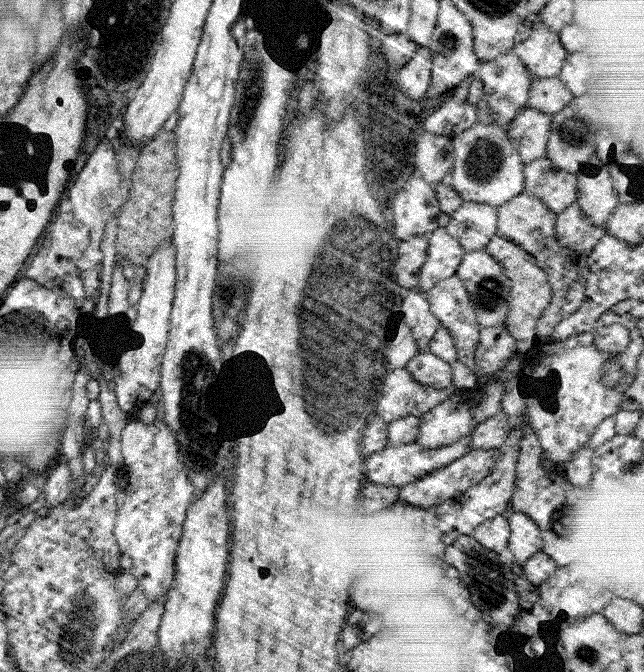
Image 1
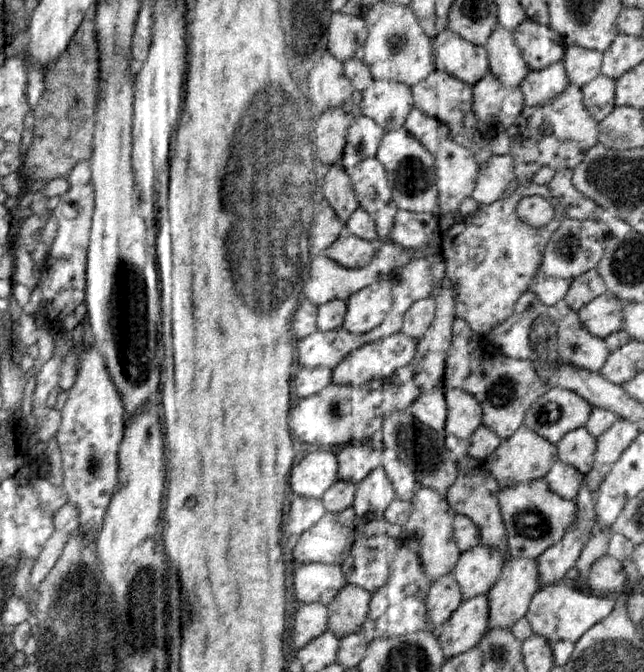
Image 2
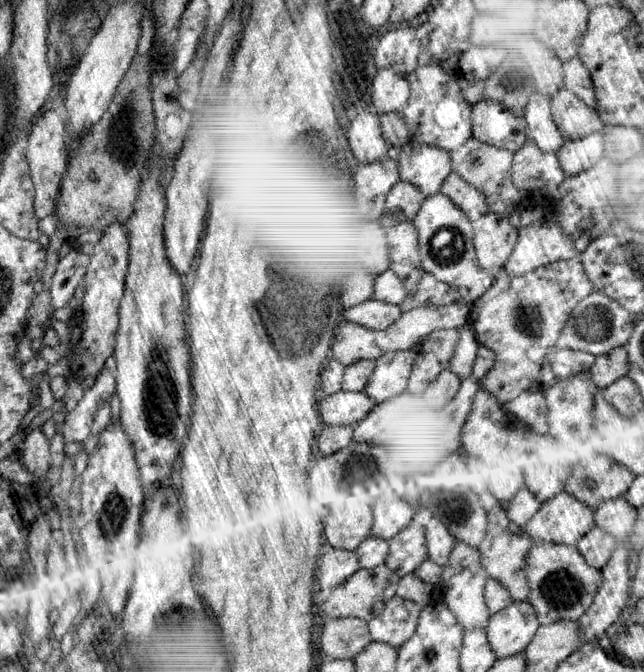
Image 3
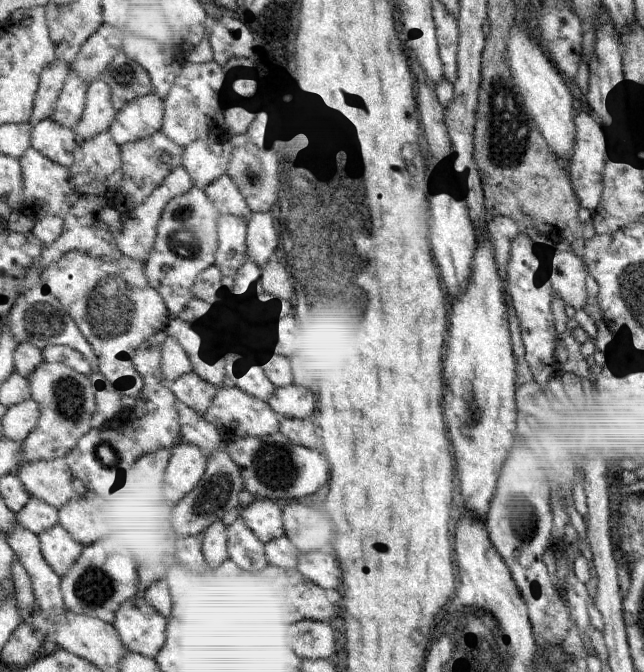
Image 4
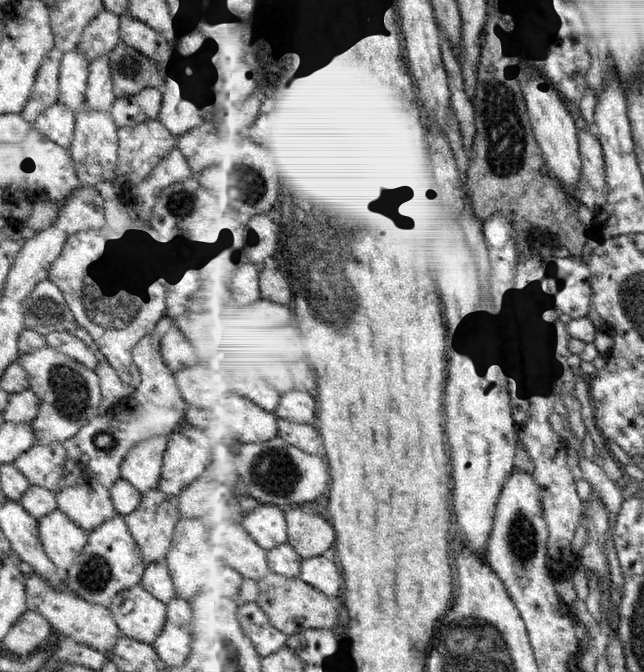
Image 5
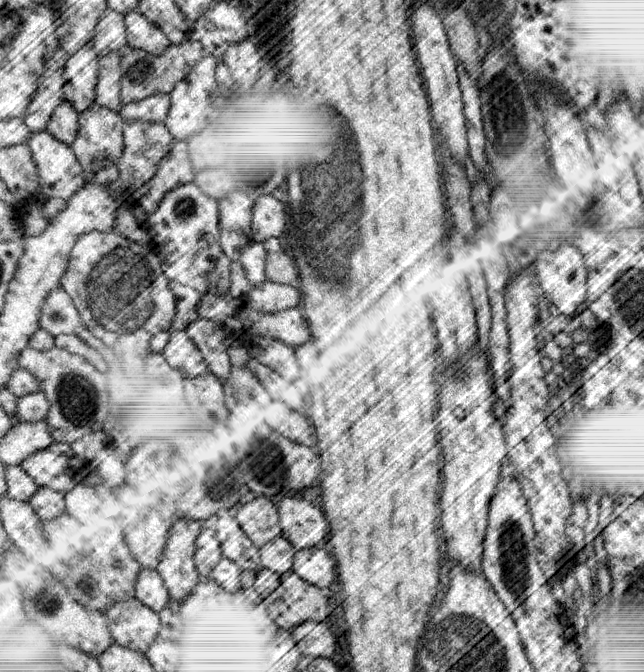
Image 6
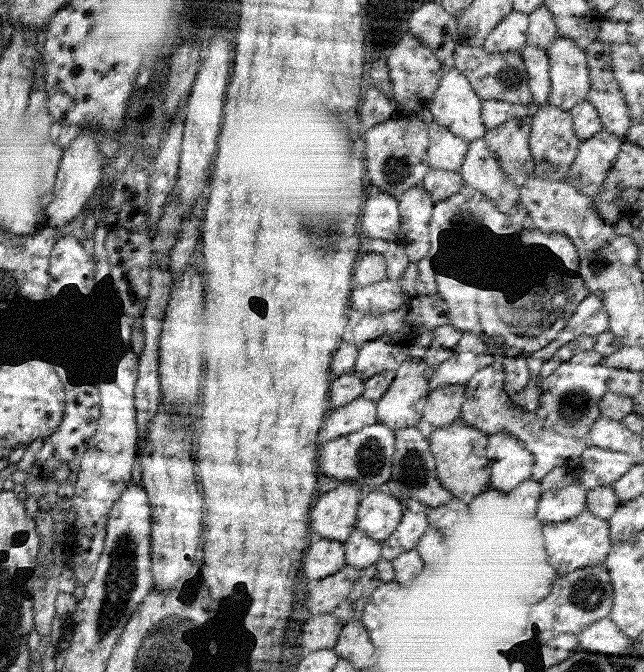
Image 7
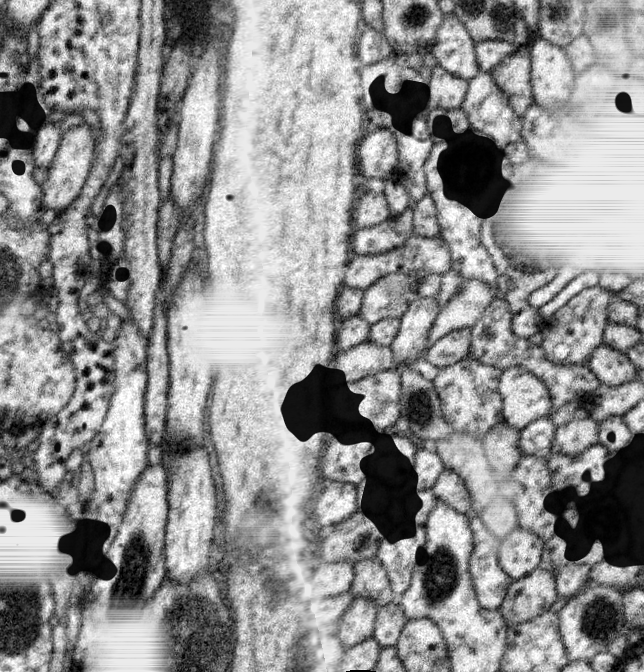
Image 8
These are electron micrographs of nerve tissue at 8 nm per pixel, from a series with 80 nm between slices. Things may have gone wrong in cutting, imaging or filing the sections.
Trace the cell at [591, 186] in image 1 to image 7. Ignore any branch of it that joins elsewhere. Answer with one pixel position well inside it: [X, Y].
[537, 62]

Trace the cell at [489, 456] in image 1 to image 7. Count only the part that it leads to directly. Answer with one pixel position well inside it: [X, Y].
[402, 406]

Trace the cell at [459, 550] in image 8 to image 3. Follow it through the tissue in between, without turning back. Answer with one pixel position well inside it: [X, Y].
[430, 661]

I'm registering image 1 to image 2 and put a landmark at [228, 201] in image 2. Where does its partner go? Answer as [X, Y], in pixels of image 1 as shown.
[306, 308]

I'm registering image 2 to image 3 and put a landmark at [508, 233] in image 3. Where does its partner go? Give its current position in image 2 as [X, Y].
[474, 161]

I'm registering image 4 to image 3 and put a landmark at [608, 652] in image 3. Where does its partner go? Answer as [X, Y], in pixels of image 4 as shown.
[45, 655]

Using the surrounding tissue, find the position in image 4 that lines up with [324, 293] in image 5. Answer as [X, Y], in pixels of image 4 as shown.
[323, 283]

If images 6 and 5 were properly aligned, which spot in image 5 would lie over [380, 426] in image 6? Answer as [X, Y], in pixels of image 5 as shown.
[388, 432]

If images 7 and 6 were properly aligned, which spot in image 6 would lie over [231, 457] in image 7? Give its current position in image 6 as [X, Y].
[405, 461]

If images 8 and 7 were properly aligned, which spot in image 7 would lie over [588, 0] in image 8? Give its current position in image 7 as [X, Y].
[594, 63]

